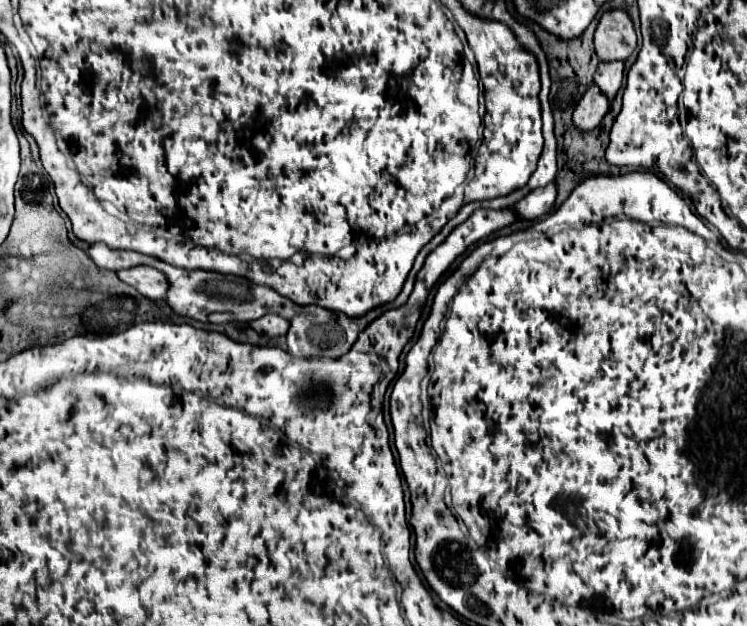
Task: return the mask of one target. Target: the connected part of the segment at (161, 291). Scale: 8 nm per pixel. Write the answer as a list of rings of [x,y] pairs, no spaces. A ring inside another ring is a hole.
[[[149,265],[123,269],[123,271],[117,271],[117,275],[121,281],[125,281],[127,285],[133,285],[141,295],[153,301],[163,299],[169,291],[169,281],[165,273],[159,273],[155,267],[149,267]]]

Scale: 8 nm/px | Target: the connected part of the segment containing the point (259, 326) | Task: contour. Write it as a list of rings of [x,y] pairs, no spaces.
[[[265,315],[261,319],[255,319],[249,323],[257,333],[265,333],[269,337],[283,337],[289,329],[289,319],[281,315]]]

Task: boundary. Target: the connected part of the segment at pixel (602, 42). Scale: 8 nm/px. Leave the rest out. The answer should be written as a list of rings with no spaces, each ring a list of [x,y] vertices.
[[[609,9],[595,31],[595,51],[601,61],[627,59],[637,45],[635,27],[625,9]]]

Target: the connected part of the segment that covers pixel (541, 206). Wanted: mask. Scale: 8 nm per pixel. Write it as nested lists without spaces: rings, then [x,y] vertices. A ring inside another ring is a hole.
[[[553,181],[553,183],[549,183],[549,187],[543,187],[543,189],[537,189],[537,191],[531,191],[529,195],[525,195],[525,199],[515,203],[513,209],[521,215],[519,219],[537,219],[553,207],[555,197],[557,197],[557,185]]]

